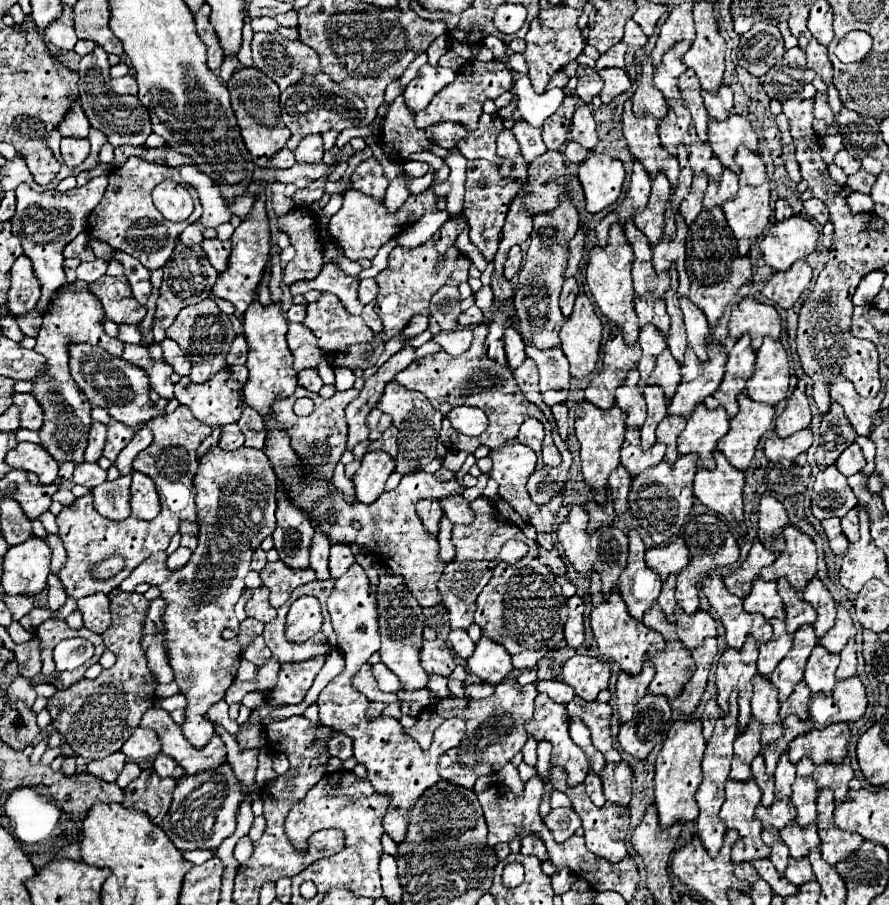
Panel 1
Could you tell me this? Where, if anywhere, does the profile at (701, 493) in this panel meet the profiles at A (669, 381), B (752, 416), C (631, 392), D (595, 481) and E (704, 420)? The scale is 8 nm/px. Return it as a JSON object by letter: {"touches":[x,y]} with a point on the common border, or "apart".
{"A":"apart","B":{"touches":[728,461]},"C":"apart","D":"apart","E":{"touches":[714,462]}}

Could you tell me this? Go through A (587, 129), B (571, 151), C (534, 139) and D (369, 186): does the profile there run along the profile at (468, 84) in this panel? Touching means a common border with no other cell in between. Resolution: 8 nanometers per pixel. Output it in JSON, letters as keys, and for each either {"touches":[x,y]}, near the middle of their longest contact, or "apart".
{"A":"apart","B":"apart","C":"apart","D":"apart"}

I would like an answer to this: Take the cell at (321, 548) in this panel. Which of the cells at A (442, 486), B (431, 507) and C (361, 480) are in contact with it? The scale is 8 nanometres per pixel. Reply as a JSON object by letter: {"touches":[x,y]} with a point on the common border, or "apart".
{"A":{"touches":[324,534]},"B":"apart","C":"apart"}

